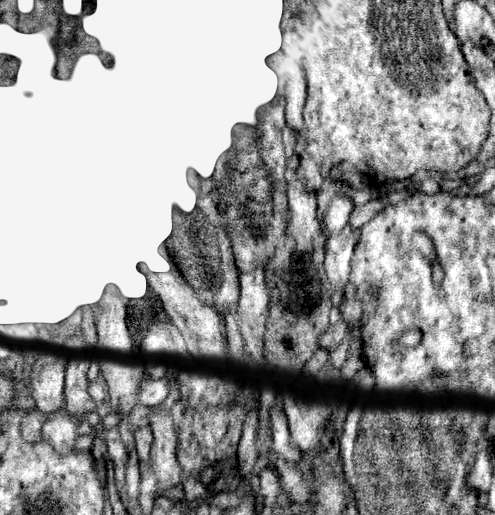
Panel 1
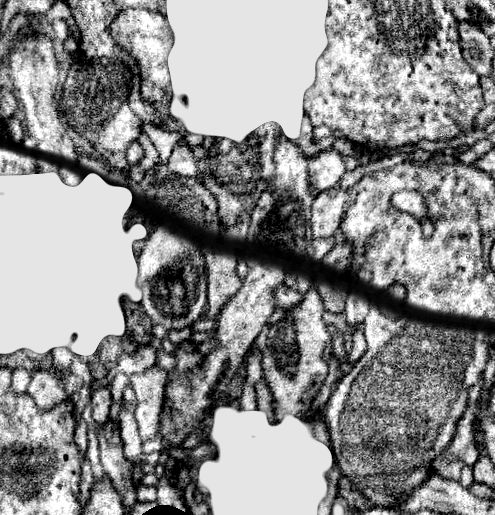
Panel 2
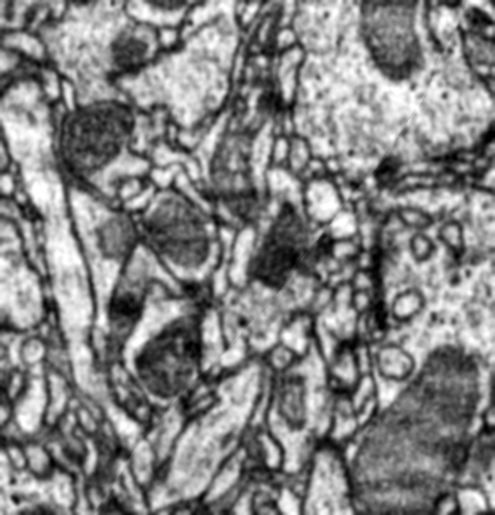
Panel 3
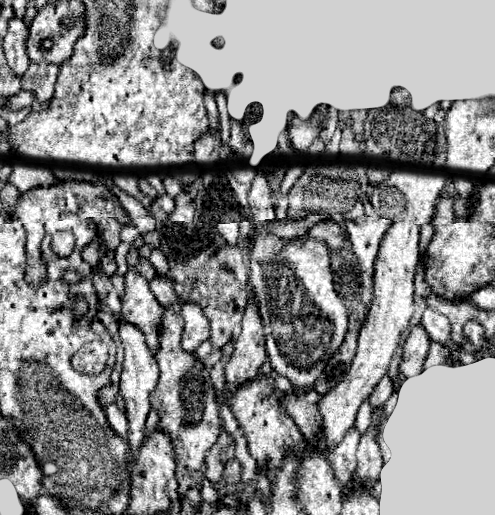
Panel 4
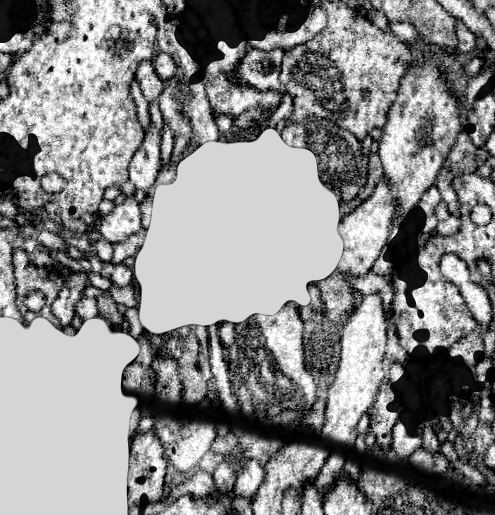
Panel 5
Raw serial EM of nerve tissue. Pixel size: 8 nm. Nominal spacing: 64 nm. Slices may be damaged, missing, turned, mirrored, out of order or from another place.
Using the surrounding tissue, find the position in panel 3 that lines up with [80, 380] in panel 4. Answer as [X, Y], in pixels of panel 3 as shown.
[404, 381]

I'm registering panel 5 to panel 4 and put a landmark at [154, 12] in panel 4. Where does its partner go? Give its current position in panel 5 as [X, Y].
[107, 5]

